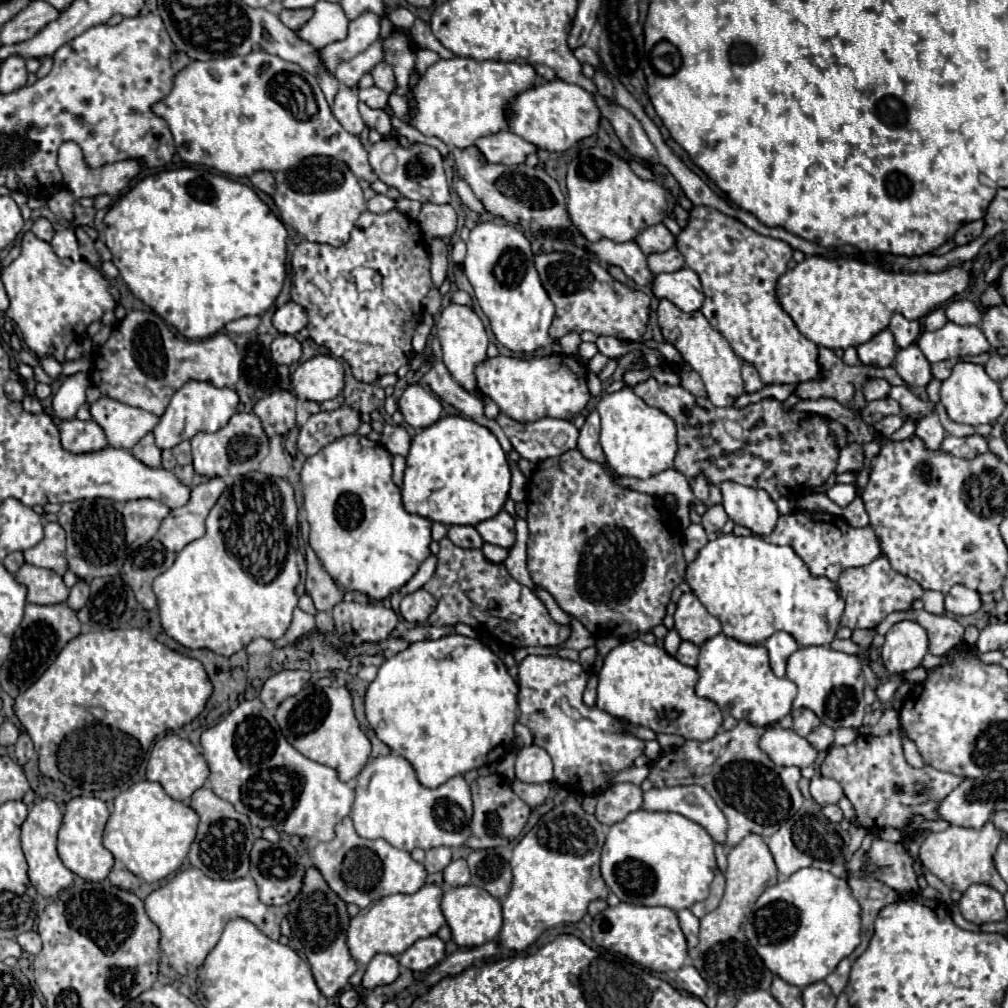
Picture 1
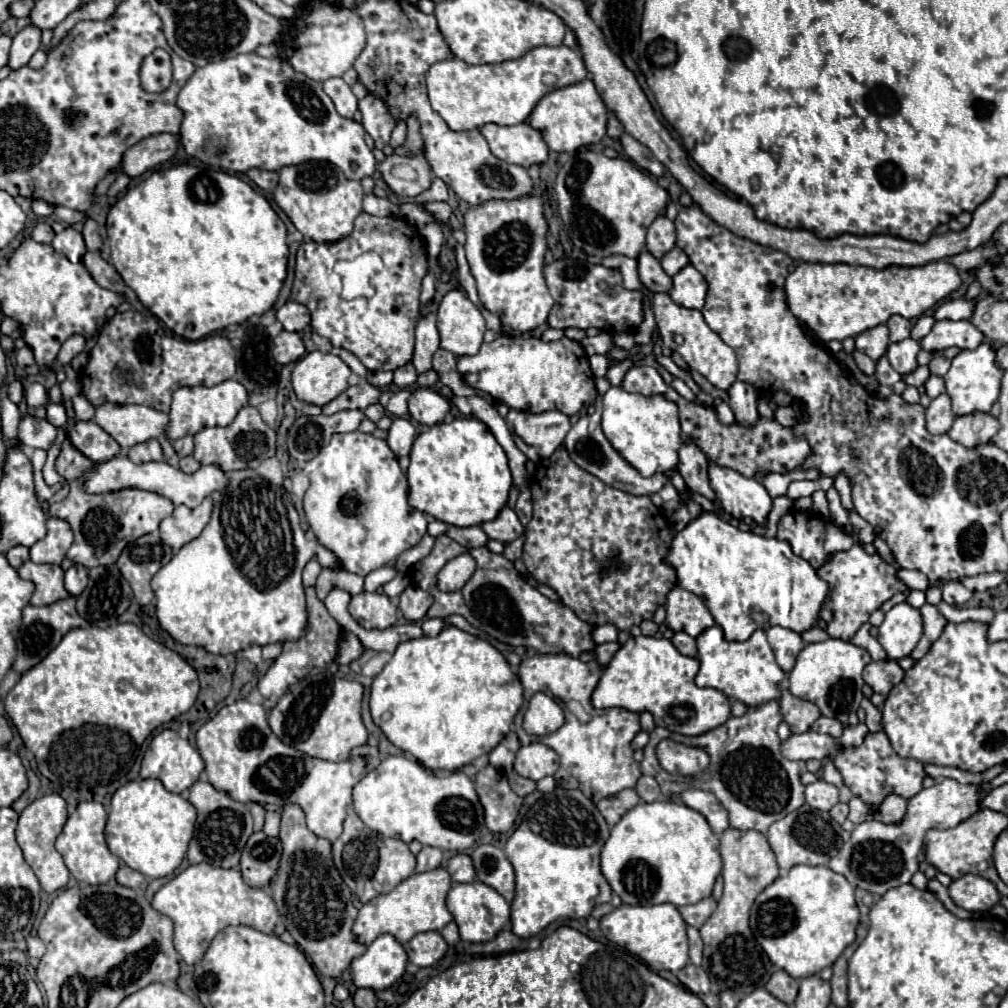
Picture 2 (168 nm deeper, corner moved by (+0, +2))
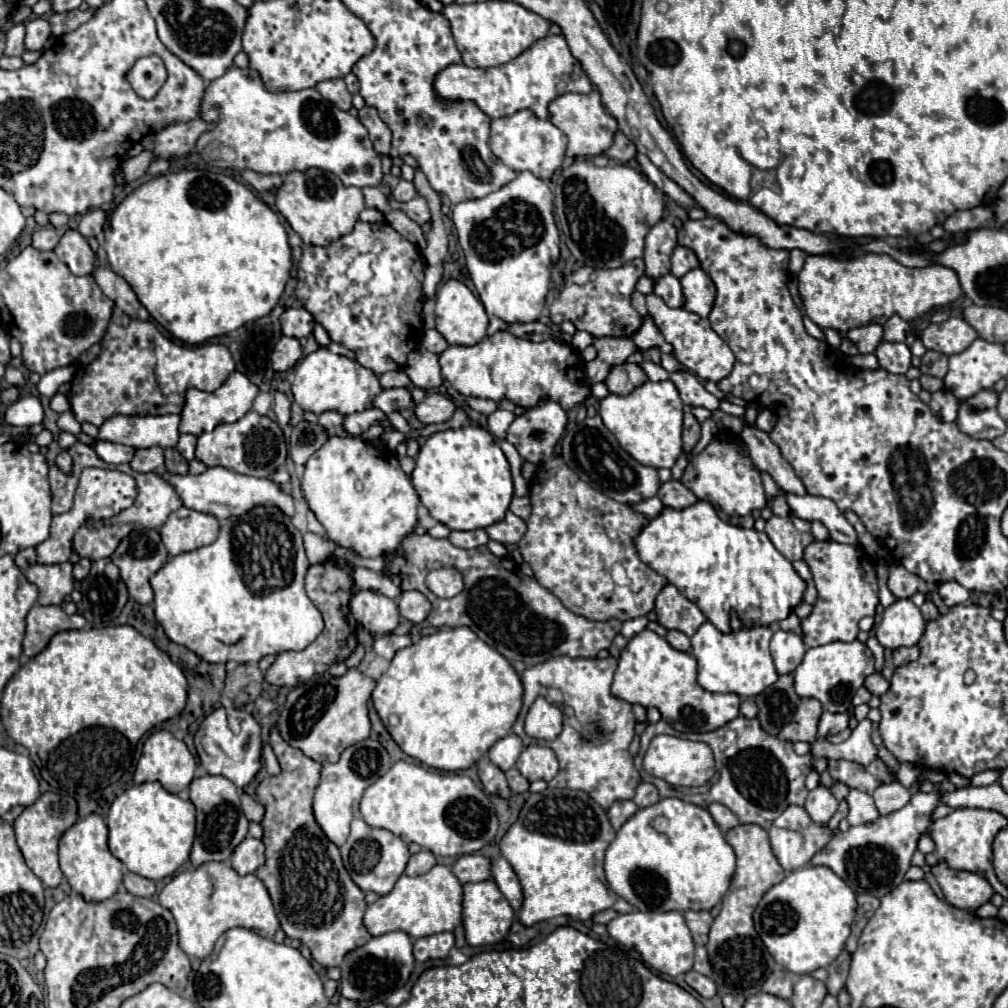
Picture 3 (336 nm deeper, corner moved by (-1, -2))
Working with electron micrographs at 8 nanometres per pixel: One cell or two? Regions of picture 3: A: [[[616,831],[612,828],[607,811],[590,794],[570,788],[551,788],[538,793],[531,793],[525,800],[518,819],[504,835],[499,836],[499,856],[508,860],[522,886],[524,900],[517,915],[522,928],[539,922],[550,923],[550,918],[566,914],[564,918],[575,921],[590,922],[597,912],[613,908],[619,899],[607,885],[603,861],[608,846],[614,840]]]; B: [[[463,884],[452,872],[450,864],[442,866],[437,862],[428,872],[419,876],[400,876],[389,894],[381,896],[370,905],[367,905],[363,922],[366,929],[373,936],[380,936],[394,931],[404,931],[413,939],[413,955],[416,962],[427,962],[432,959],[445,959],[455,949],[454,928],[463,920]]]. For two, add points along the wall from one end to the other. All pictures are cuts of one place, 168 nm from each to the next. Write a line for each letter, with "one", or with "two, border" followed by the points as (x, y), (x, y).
A: one
B: two, border (452, 931), (438, 931), (413, 939)

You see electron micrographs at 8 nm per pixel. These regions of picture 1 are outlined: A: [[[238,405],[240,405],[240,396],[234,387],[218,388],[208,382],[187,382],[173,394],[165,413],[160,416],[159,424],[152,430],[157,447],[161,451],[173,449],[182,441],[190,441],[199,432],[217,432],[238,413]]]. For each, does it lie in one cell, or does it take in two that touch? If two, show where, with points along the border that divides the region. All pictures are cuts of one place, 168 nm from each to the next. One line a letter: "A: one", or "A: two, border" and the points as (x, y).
A: one

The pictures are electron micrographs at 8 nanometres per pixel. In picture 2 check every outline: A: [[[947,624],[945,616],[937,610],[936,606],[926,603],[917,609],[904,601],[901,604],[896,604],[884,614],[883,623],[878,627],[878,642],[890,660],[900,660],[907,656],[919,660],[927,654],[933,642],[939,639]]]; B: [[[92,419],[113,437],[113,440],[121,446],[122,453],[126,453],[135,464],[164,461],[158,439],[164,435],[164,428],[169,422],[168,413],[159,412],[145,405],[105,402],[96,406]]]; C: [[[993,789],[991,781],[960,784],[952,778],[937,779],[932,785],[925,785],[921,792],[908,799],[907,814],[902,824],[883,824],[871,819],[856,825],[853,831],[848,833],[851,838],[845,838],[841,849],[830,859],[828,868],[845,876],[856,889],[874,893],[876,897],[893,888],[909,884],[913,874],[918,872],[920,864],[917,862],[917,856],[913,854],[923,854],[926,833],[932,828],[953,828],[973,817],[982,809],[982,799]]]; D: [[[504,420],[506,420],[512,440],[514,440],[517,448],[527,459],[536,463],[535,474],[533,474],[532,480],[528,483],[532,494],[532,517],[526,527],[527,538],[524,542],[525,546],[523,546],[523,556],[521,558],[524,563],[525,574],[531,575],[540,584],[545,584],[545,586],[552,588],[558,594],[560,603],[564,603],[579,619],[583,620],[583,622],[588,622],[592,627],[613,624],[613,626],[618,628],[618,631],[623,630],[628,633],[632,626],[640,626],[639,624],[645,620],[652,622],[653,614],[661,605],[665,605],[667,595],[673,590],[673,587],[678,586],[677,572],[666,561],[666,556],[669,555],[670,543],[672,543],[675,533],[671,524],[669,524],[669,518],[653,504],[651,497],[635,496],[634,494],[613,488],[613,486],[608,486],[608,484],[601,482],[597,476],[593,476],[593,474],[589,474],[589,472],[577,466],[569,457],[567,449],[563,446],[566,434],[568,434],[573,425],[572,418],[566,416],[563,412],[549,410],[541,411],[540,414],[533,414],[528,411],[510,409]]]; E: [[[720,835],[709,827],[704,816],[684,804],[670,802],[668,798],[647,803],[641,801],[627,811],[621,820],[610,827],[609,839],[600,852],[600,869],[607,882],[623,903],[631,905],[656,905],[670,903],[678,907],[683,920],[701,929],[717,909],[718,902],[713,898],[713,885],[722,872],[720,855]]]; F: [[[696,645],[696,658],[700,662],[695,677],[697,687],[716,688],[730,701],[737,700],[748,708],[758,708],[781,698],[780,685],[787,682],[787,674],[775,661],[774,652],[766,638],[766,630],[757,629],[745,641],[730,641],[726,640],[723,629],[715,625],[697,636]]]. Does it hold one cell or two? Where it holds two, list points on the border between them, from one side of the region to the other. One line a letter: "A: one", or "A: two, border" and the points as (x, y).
A: two, border (919, 609), (923, 630), (910, 655)
B: two, border (157, 439), (150, 437), (140, 441), (132, 445), (125, 452)
C: one
D: two, border (562, 446), (559, 446), (547, 457), (541, 458), (536, 463)
E: two, border (711, 896), (709, 895), (695, 903), (678, 907)
F: one

